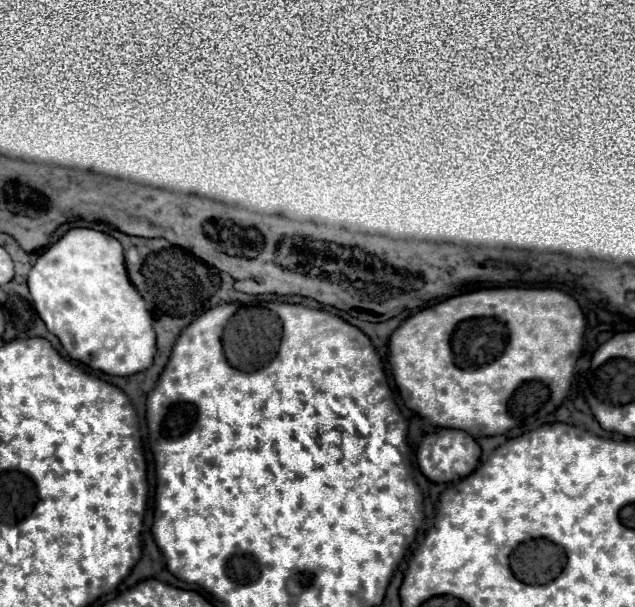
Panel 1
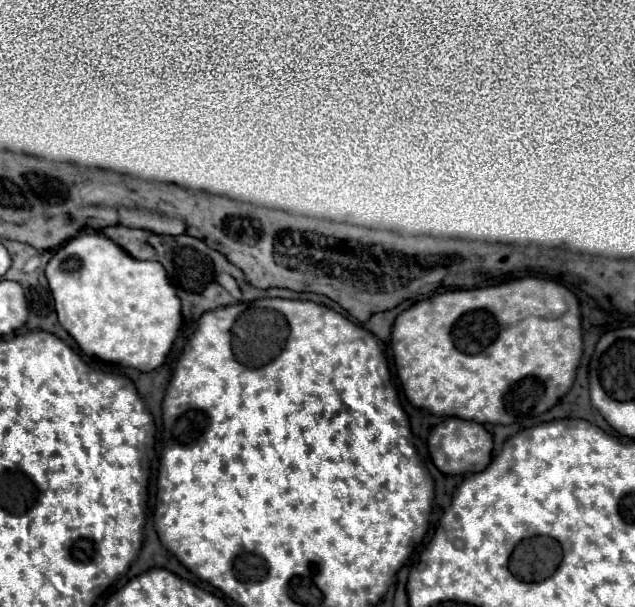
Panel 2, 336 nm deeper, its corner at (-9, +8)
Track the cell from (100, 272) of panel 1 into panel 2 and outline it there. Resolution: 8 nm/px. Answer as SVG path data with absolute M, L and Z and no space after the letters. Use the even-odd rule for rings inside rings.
M95 232L75 236L67 244L63 244L49 260L45 274L55 298L59 324L75 338L75 342L87 356L97 356L105 362L137 368L141 372L151 372L165 362L177 338L183 317L177 290L171 286L169 276L165 268L161 268L161 264L153 260L135 260L113 240Z

